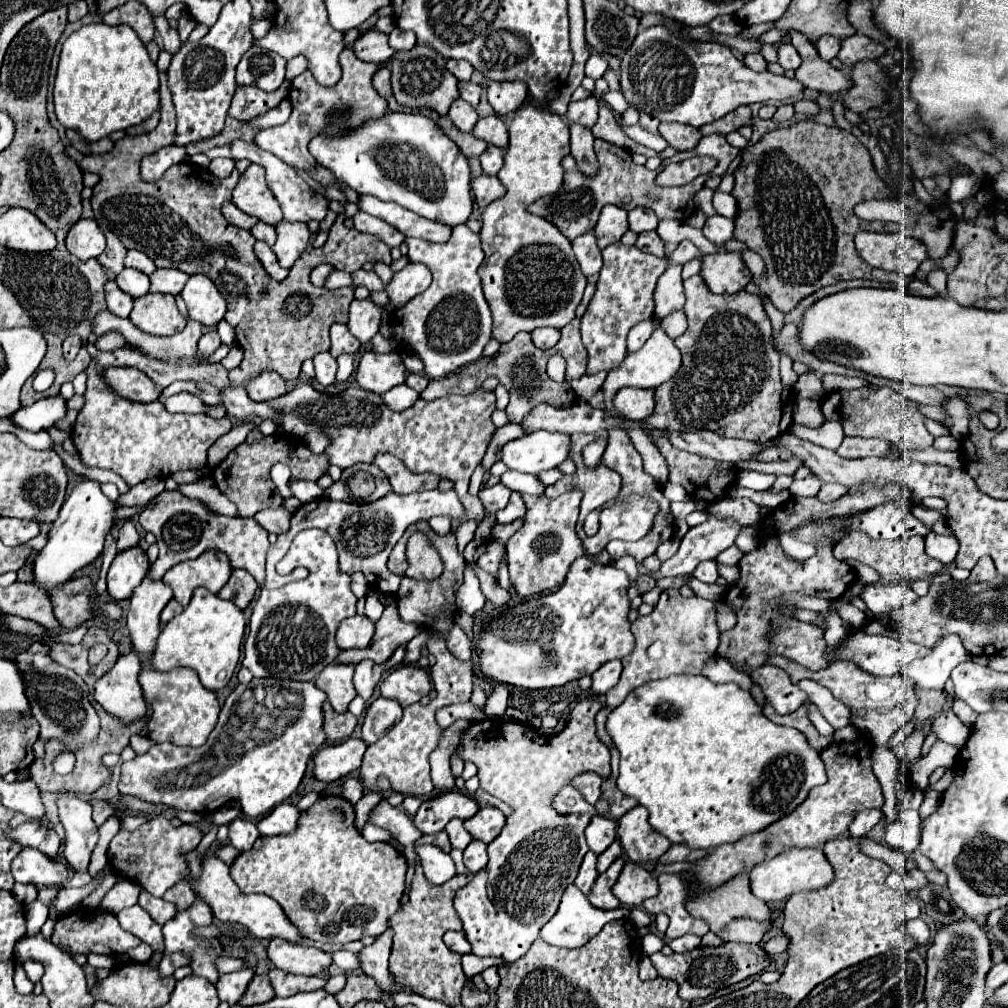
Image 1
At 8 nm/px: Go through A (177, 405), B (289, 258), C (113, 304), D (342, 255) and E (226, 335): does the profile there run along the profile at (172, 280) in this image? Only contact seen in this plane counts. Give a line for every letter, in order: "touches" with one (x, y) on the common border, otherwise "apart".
A: apart
B: apart
C: apart
D: touches (175, 268)
E: apart

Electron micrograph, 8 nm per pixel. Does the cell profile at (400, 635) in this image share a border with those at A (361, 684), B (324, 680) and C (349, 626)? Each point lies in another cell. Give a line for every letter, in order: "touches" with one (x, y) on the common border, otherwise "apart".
A: touches (370, 660)
B: touches (345, 662)
C: touches (364, 645)

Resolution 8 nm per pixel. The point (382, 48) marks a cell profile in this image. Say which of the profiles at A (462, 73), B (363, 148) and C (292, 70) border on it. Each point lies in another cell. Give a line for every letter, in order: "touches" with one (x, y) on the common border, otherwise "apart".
A: apart
B: apart
C: apart

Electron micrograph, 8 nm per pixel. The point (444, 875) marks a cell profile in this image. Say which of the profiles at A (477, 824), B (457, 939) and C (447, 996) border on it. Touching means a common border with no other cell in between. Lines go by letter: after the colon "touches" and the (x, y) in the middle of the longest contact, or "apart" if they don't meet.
A: apart
B: apart
C: touches (429, 880)

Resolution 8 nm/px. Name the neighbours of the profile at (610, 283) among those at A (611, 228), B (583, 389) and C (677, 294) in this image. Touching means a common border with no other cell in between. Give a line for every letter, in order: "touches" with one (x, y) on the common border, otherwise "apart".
A: touches (610, 244)
B: touches (596, 372)
C: touches (656, 287)

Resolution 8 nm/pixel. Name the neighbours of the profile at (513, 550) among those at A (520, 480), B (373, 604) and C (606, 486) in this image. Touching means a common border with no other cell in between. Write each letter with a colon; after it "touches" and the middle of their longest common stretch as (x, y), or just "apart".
A: touches (532, 494)
B: apart
C: touches (579, 536)

